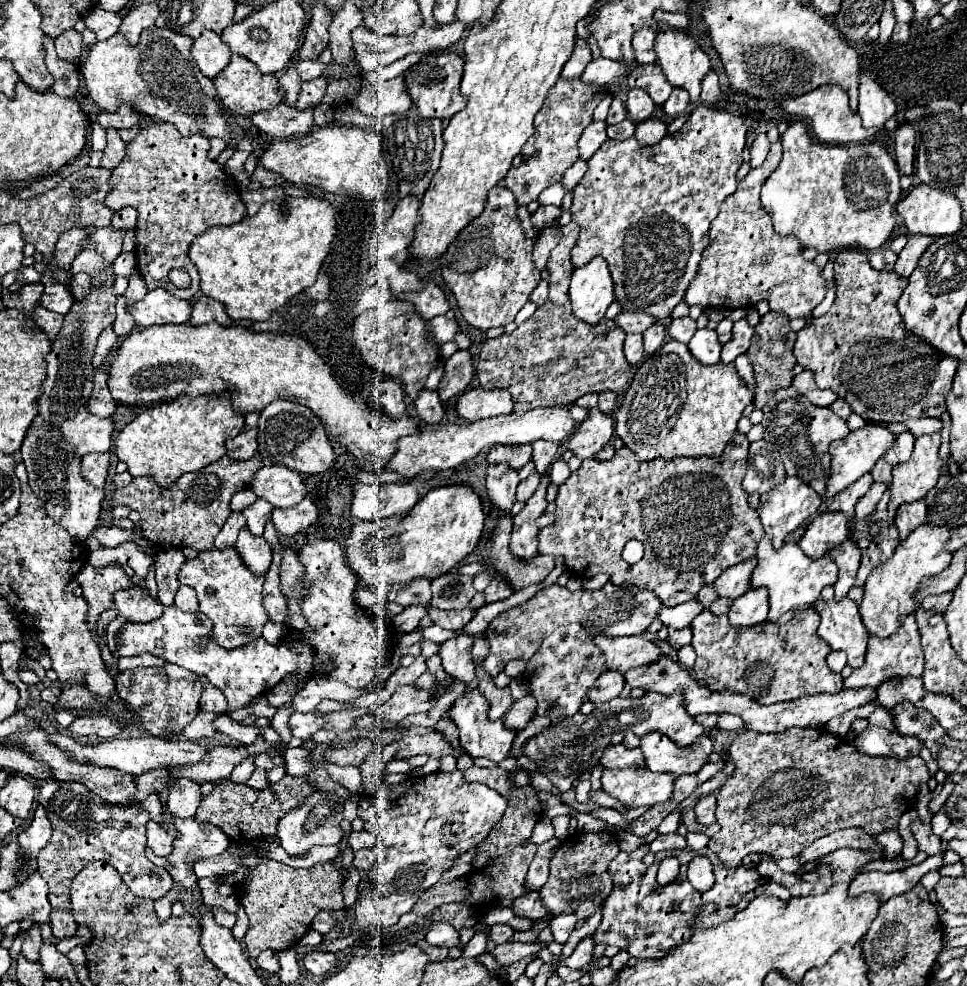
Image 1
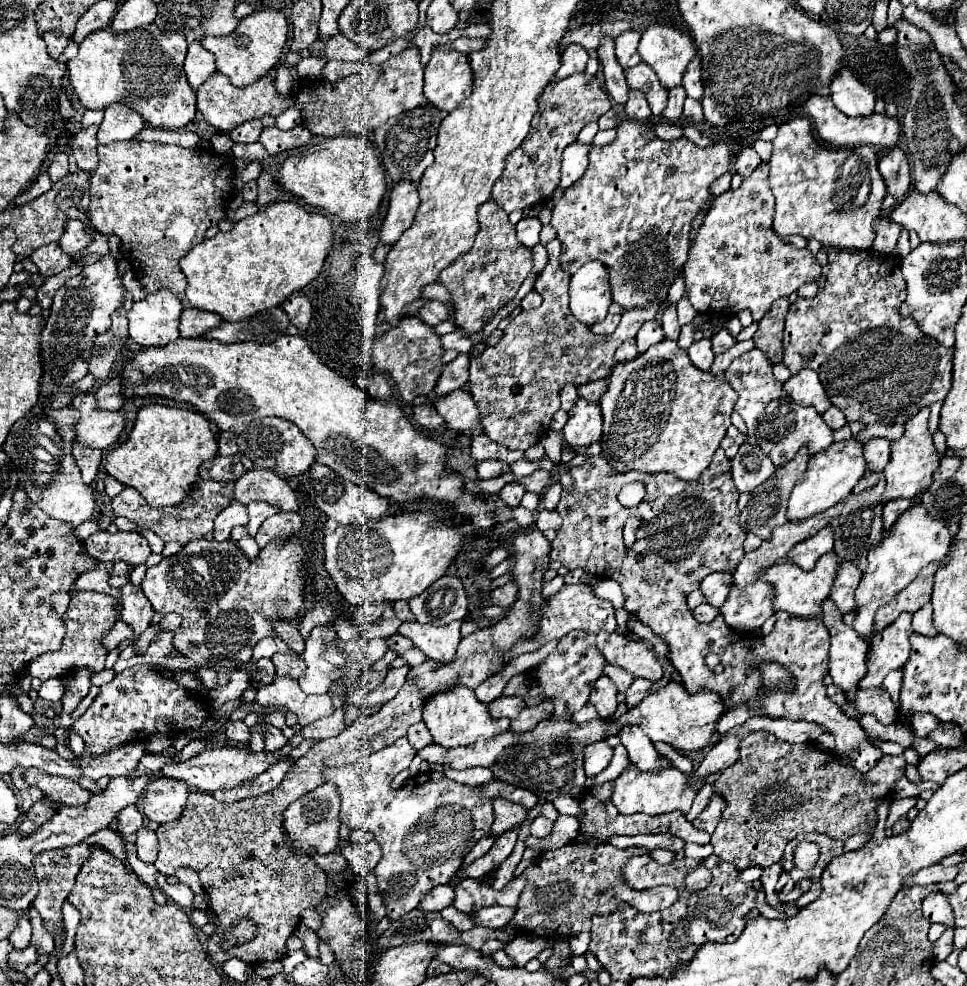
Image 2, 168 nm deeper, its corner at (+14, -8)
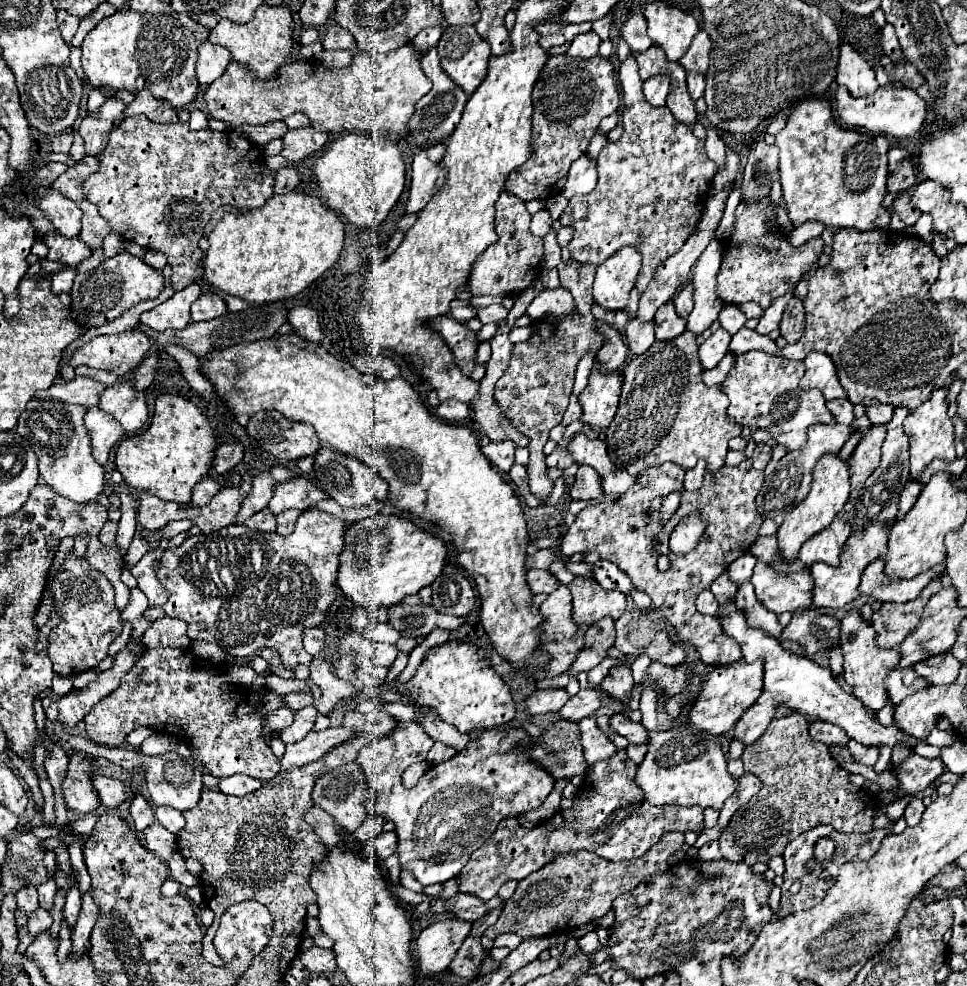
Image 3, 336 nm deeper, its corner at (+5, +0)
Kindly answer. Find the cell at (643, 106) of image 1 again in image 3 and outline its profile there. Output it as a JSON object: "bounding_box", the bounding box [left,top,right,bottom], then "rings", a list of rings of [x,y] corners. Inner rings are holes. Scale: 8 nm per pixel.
{"bounding_box":[644,75,670,107],"rings":[[[654,75],[650,79],[644,81],[644,95],[646,101],[660,107],[666,105],[666,97],[668,97],[668,89],[670,89],[670,77],[668,75]]]}

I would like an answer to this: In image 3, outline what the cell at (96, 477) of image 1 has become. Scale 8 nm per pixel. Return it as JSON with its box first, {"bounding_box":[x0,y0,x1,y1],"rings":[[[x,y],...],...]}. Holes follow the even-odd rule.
{"bounding_box":[84,407,124,465],"rings":[[[90,407],[86,411],[86,417],[84,419],[86,419],[86,429],[90,433],[90,439],[92,439],[94,459],[100,465],[104,465],[106,459],[108,459],[110,449],[120,441],[120,437],[124,435],[124,431],[100,407]]]}

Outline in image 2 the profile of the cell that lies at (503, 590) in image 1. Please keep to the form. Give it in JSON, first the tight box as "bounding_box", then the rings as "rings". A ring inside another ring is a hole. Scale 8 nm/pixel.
{"bounding_box":[489,581,517,609],"rings":[[[509,581],[509,583],[505,583],[503,587],[497,587],[497,589],[491,591],[489,603],[491,603],[491,605],[499,605],[499,607],[509,609],[509,607],[513,605],[515,597],[517,597],[517,585]]]}

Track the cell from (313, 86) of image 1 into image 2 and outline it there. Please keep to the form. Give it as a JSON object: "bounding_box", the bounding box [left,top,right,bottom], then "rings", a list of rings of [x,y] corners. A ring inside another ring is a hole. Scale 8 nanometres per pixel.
{"bounding_box":[277,107,301,129],"rings":[[[289,107],[287,111],[283,111],[281,115],[277,115],[277,127],[279,129],[291,129],[291,127],[295,127],[295,125],[299,125],[301,123],[301,111],[297,109],[297,107]]]}

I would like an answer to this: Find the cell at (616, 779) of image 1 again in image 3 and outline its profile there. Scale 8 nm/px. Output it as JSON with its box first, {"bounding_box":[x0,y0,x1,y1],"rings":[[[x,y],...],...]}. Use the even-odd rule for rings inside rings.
{"bounding_box":[636,727,738,809],"rings":[[[674,727],[668,731],[648,731],[650,743],[644,761],[638,767],[636,783],[644,789],[652,805],[700,805],[722,809],[722,803],[738,789],[738,779],[728,773],[728,759],[714,735],[692,727]]]}

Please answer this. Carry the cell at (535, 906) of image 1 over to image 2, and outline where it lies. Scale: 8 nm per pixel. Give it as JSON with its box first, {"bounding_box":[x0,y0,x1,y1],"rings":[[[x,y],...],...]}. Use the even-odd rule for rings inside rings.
{"bounding_box":[475,907,515,929],"rings":[[[483,907],[475,913],[477,917],[477,925],[481,927],[489,927],[489,929],[499,929],[499,927],[505,927],[513,915],[515,915],[515,907]]]}

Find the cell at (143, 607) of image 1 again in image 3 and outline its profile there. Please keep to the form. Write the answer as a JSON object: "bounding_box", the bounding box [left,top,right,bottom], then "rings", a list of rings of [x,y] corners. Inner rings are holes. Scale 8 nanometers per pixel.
{"bounding_box":[130,547,168,607],"rings":[[[156,547],[156,549],[148,551],[148,553],[130,569],[130,573],[132,573],[132,575],[136,577],[136,581],[138,581],[138,589],[148,597],[150,607],[154,607],[154,605],[164,605],[166,599],[168,599],[166,587],[162,587],[162,583],[156,579],[156,573],[154,573],[154,569],[152,569],[154,559],[158,559],[158,557],[162,557],[162,555],[164,555],[164,549]]]}

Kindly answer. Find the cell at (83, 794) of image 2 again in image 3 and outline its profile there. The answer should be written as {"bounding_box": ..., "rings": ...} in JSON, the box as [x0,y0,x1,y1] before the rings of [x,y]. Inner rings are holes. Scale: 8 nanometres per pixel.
{"bounding_box":[92,775,134,809],"rings":[[[96,775],[92,779],[96,791],[98,791],[98,797],[100,797],[100,803],[108,809],[116,809],[118,805],[122,805],[126,799],[130,799],[134,795],[134,791],[130,787],[124,785],[124,781],[120,779],[112,779],[112,777],[102,777],[102,775]]]}

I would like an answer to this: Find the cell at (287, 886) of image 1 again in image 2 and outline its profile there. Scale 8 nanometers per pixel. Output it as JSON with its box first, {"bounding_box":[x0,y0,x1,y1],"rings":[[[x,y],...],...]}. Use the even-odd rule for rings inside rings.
{"bounding_box":[157,527,549,965],"rings":[[[537,527],[519,531],[509,547],[509,557],[513,561],[513,583],[517,583],[519,595],[513,607],[507,611],[505,619],[461,639],[457,647],[457,657],[451,665],[441,665],[437,661],[427,659],[423,665],[411,667],[405,685],[393,697],[393,701],[385,703],[371,717],[349,725],[345,731],[341,731],[341,735],[317,741],[297,761],[293,771],[285,775],[281,785],[275,787],[271,793],[265,793],[255,799],[243,799],[237,803],[221,803],[213,799],[211,793],[191,793],[181,817],[173,823],[163,823],[157,829],[157,871],[165,877],[173,877],[181,867],[191,867],[199,873],[199,881],[209,897],[209,909],[221,929],[209,939],[207,945],[207,953],[211,955],[211,961],[215,965],[221,965],[232,957],[241,957],[241,961],[245,961],[247,965],[285,957],[285,941],[297,929],[301,911],[317,907],[323,901],[327,889],[327,875],[321,867],[317,867],[317,863],[309,855],[291,853],[289,839],[285,839],[285,835],[281,833],[283,809],[301,795],[323,785],[325,779],[321,773],[325,767],[341,767],[355,763],[357,759],[361,759],[361,753],[369,755],[377,749],[391,745],[399,737],[405,737],[407,727],[421,721],[421,709],[429,695],[435,695],[437,691],[449,691],[457,685],[475,689],[487,677],[501,671],[501,653],[507,651],[519,637],[531,635],[533,627],[537,625],[537,609],[543,605],[541,571],[545,571],[549,565],[549,551],[549,541]],[[241,919],[249,919],[255,925],[255,939],[243,943],[241,947],[225,951],[221,947],[223,935],[231,931]]]}

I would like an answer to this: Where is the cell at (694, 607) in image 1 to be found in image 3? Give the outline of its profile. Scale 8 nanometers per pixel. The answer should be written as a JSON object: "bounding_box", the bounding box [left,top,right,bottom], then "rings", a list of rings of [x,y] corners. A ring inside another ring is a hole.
{"bounding_box":[710,571,736,603],"rings":[[[726,571],[712,583],[710,591],[714,593],[714,597],[718,599],[718,603],[726,603],[728,599],[734,599],[736,595],[736,583],[730,581],[730,577],[726,575]]]}

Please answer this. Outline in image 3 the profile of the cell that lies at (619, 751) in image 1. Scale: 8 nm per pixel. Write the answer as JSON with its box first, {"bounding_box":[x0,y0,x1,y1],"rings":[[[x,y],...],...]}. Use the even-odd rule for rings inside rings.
{"bounding_box":[580,717,616,765],"rings":[[[586,717],[580,723],[580,733],[582,733],[582,747],[584,747],[584,757],[588,765],[594,765],[596,761],[610,759],[616,753],[614,743],[604,735],[596,723],[594,717]]]}

